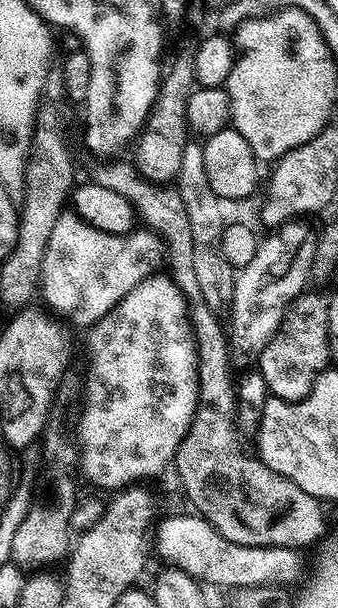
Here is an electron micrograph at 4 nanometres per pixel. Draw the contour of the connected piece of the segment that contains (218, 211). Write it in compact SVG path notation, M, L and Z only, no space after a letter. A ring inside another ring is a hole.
M190 142L183 152L181 168L174 179L180 198L184 203L185 212L192 233L192 268L198 284L200 297L215 314L229 309L233 298L233 286L236 275L235 267L228 264L222 254L222 236L224 228L232 224L245 225L247 228L259 229L262 223L262 208L265 197L258 192L240 200L218 198L208 184L204 173L204 158L201 145Z

